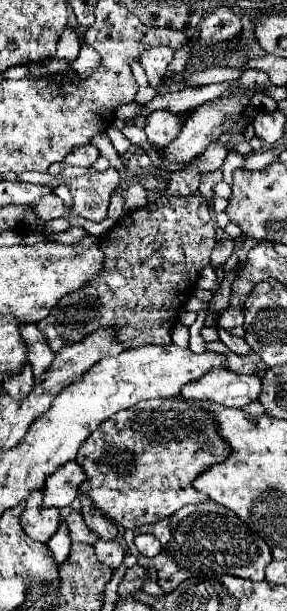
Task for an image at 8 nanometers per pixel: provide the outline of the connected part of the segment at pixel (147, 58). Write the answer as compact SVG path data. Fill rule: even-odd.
M155 49L155 51L145 51L141 53L141 65L149 77L149 85L157 91L161 87L161 81L165 79L167 65L173 59L175 51L169 49Z

